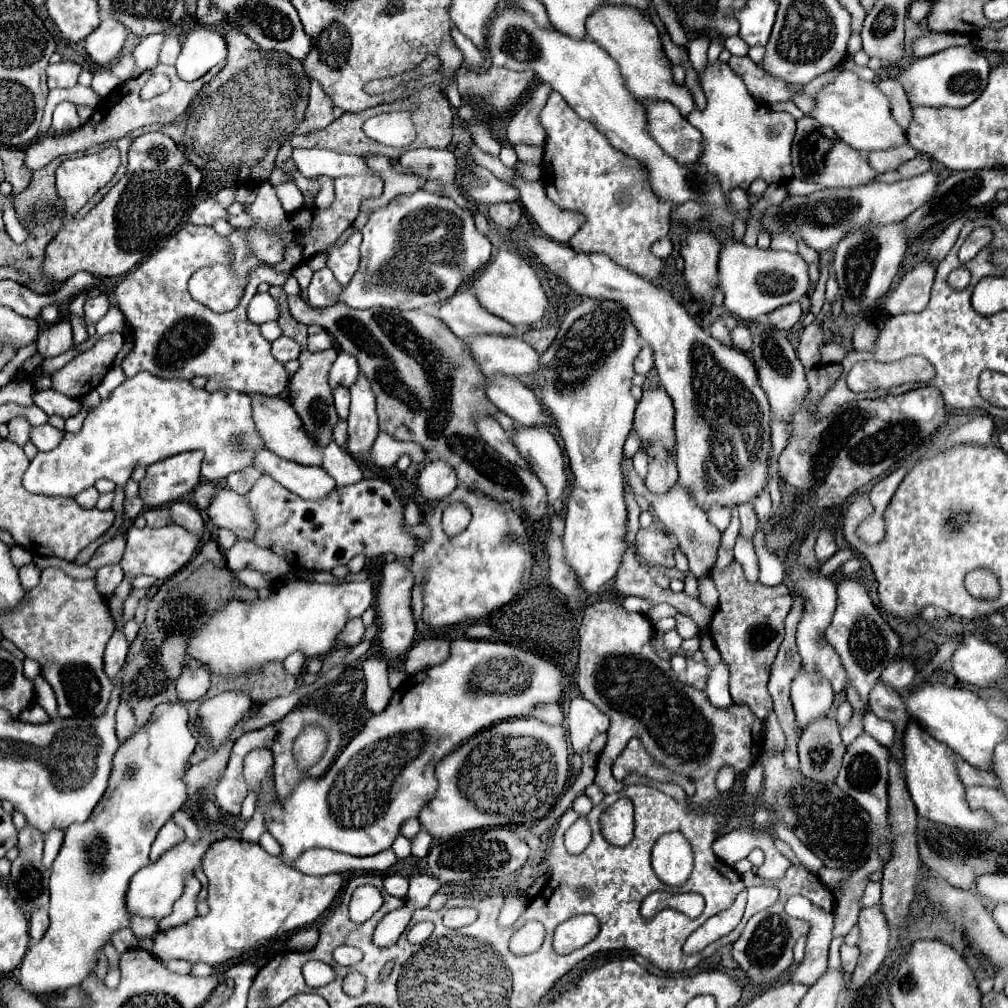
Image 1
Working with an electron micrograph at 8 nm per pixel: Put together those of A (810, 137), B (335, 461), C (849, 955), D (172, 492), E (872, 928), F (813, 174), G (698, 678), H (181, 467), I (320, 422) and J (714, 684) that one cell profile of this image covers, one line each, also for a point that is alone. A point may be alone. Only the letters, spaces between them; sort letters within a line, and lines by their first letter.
A F
B
C
D H
E
G
I
J

